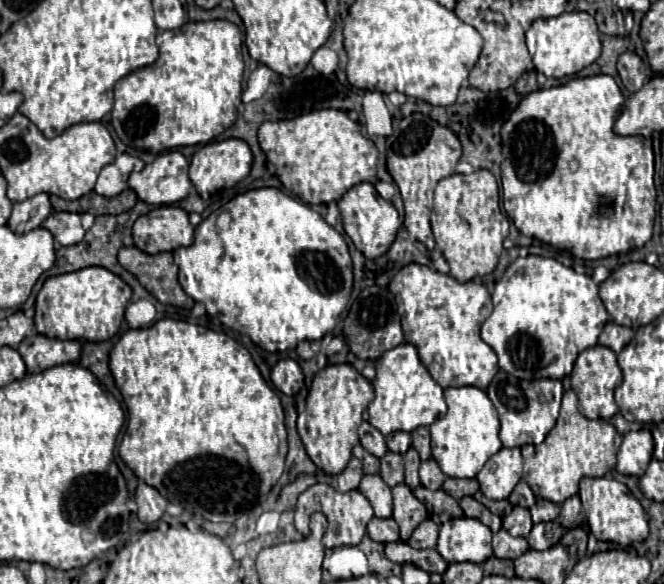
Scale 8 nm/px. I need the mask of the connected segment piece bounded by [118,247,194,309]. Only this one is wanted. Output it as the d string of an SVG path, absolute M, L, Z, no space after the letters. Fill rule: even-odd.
M122 247L118 251L118 263L128 269L160 303L192 309L194 301L182 291L178 283L178 267L172 261L172 253L148 255L136 247Z

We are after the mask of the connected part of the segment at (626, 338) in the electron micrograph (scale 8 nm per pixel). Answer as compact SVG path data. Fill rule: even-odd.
M608 321L604 331L600 333L600 339L598 343L612 349L614 353L620 353L624 349L624 345L630 343L630 339L634 337L634 331L628 329L628 327L622 327L622 325L616 325L614 321Z

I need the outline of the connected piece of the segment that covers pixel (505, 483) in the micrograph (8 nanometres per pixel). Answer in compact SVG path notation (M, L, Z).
M502 447L488 459L482 471L476 475L480 491L488 499L508 499L516 483L522 479L522 455L520 449Z

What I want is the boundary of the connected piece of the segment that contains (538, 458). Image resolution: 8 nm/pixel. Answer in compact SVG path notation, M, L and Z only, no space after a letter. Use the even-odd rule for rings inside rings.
M572 389L566 391L562 397L558 421L564 421L564 447L562 447L562 433L552 431L542 445L534 445L538 446L536 455L534 454L529 460L523 458L523 473L524 481L530 485L536 497L562 505L568 497L578 493L578 483L582 477L602 477L610 469L614 469L616 451L620 447L622 435L614 429L612 423L604 419L586 419L578 411L578 399Z

